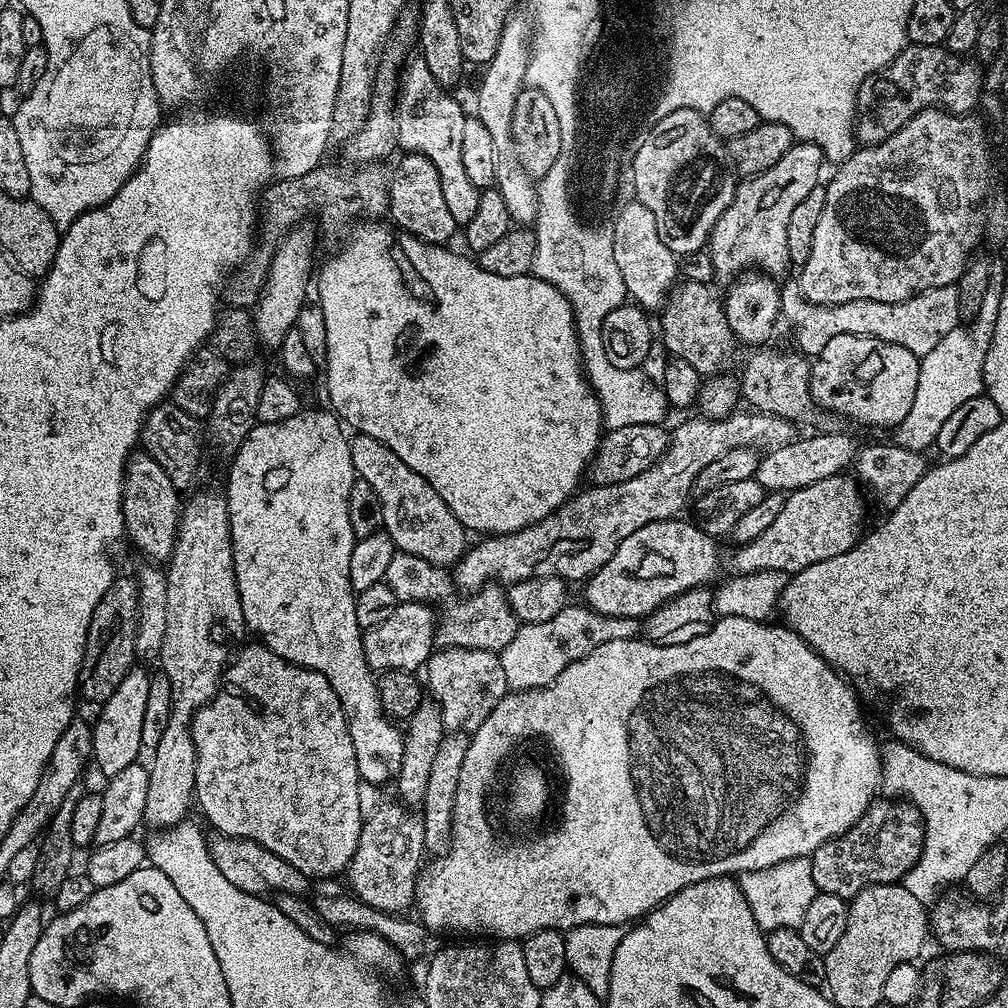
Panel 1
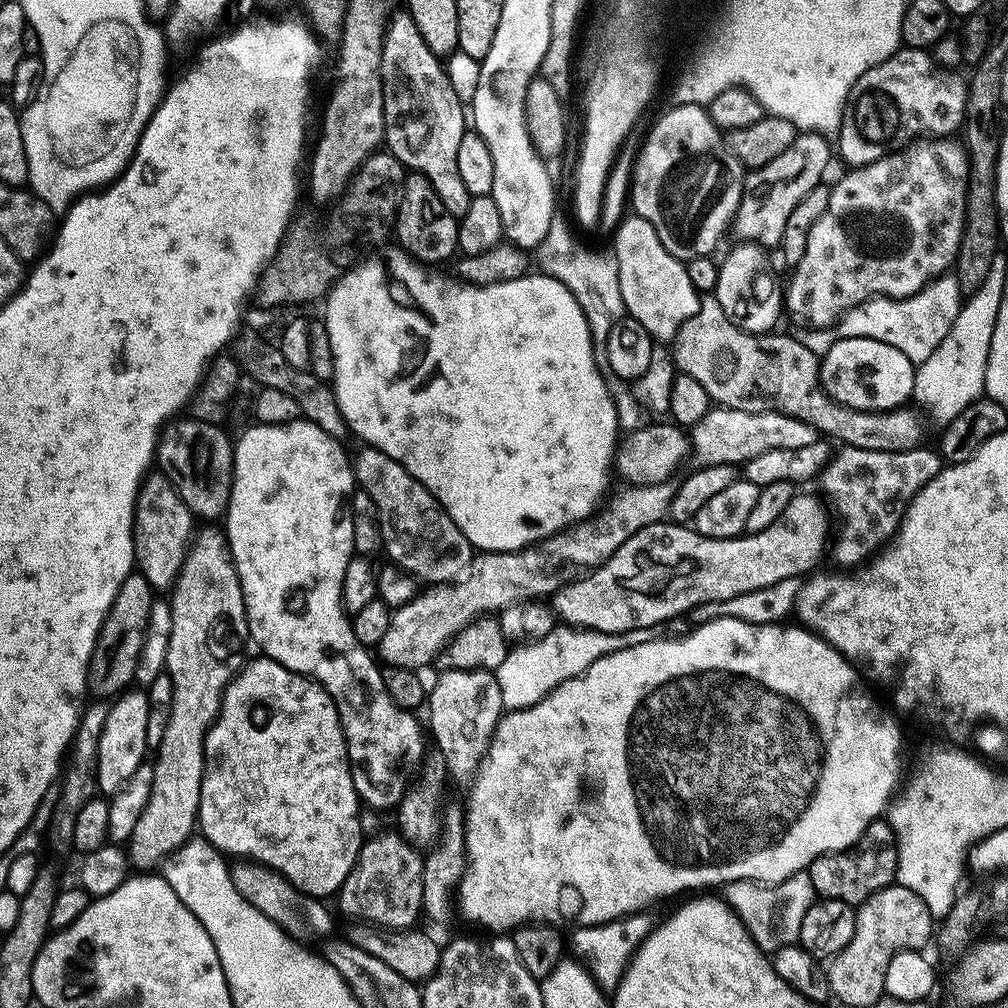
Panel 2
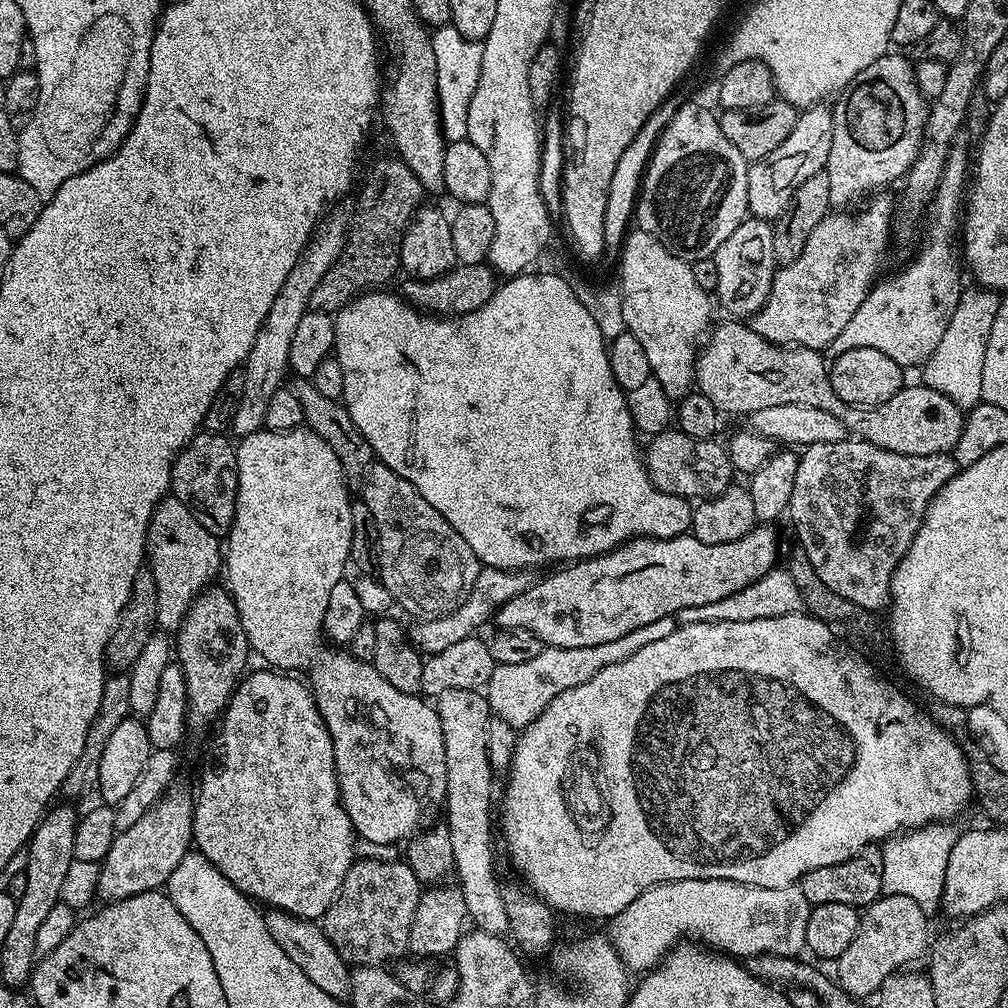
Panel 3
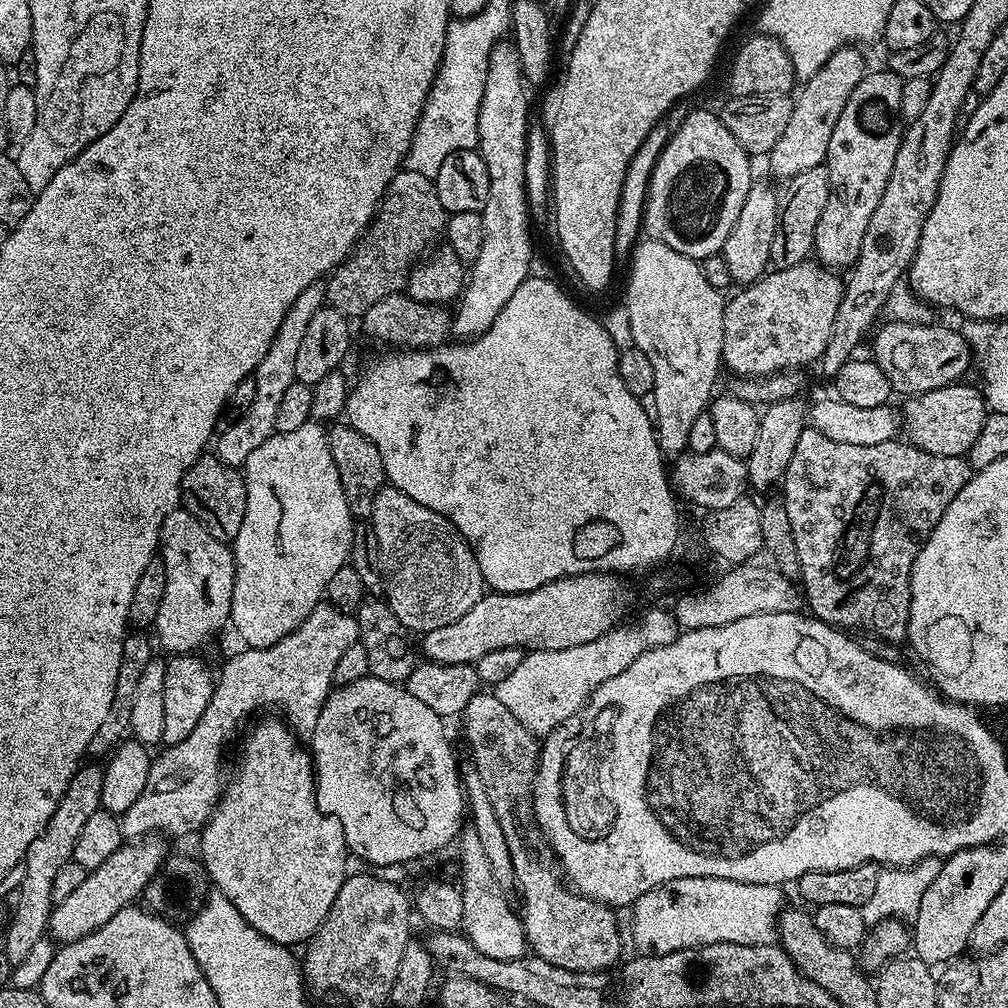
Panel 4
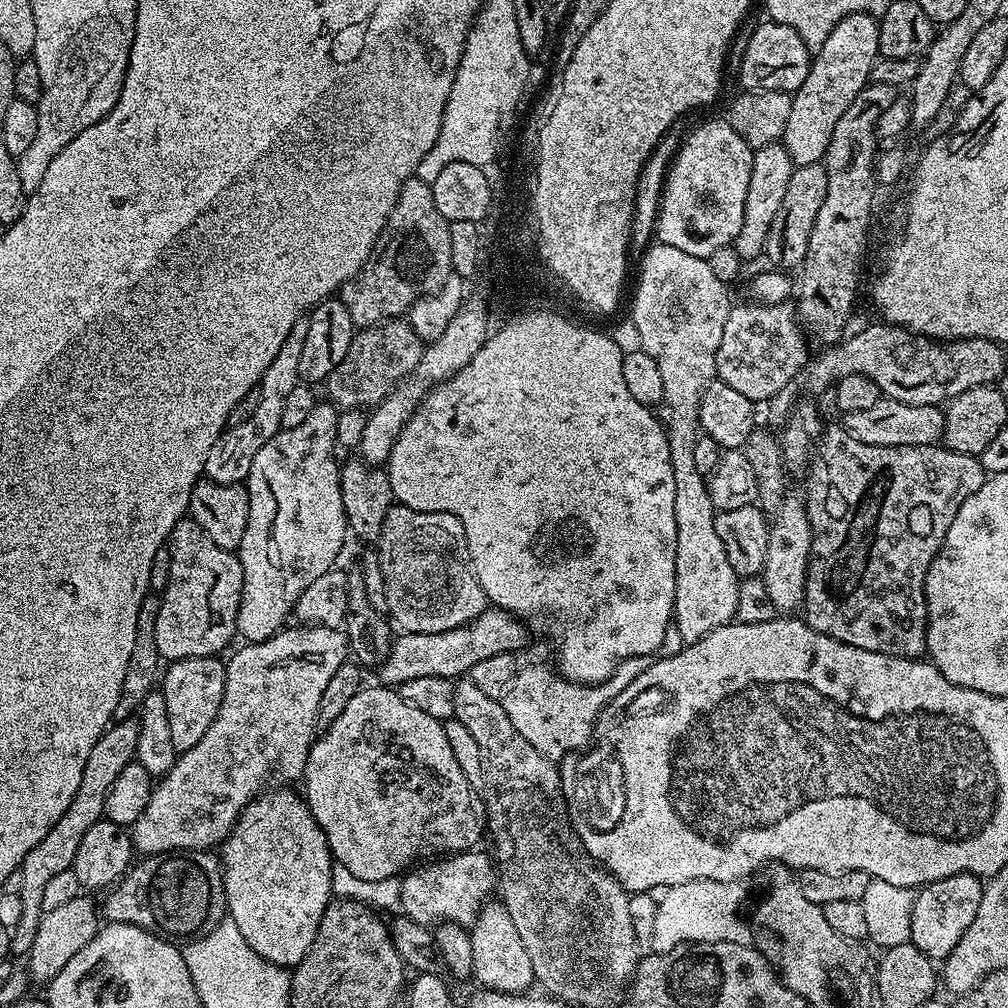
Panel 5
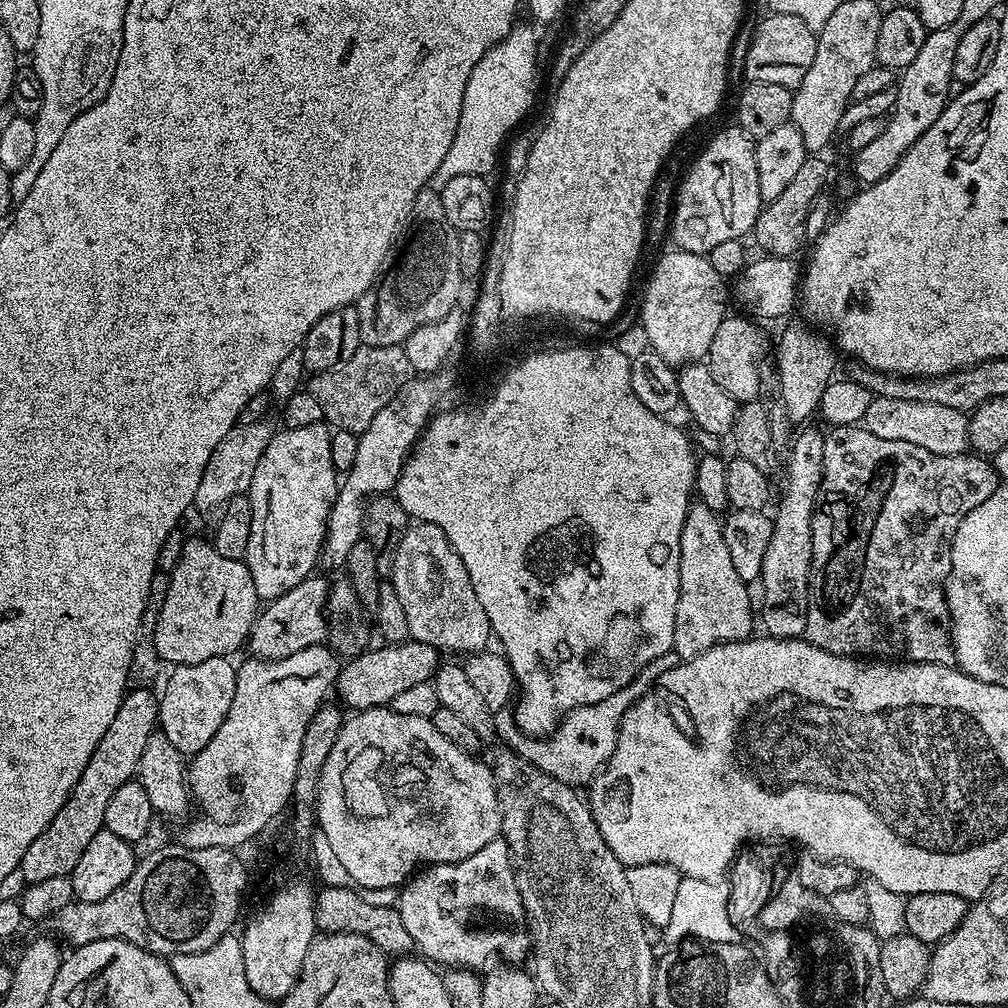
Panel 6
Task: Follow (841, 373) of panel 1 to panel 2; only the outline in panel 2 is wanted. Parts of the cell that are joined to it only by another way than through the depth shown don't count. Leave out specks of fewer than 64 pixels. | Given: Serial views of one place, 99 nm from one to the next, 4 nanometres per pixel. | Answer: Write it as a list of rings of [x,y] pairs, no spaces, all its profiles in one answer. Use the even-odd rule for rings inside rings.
[[[874,338],[835,339],[820,361],[820,387],[836,401],[867,412],[889,412],[913,399],[917,365],[902,351]]]

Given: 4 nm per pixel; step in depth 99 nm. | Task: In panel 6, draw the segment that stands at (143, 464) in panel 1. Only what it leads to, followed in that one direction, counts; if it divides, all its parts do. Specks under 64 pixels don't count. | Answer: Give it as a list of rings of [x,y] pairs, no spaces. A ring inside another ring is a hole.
[[[185,539],[182,558],[178,558],[178,566],[174,566],[170,573],[170,590],[166,590],[166,602],[162,602],[162,610],[158,614],[154,637],[156,649],[161,661],[168,666],[206,662],[206,658],[219,656],[231,657],[232,652],[245,647],[257,615],[258,597],[254,590],[254,578],[250,578],[247,563],[218,554],[216,547],[207,539]]]

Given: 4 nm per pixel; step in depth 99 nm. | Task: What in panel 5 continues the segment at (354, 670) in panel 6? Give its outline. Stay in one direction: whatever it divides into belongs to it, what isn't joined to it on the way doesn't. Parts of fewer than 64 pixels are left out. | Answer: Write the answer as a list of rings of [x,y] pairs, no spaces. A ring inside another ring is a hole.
[[[485,607],[469,624],[445,632],[404,632],[392,642],[388,657],[379,665],[379,683],[384,686],[398,686],[410,682],[410,678],[453,678],[463,677],[474,666],[494,654],[519,653],[519,648],[528,640],[524,629],[525,621],[503,608]]]

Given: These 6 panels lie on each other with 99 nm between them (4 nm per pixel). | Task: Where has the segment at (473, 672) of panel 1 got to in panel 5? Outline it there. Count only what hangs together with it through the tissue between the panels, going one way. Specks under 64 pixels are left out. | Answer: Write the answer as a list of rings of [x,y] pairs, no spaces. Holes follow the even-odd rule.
[[[492,898],[481,907],[476,921],[470,925],[472,938],[472,953],[474,954],[474,966],[472,975],[475,983],[481,989],[490,992],[510,992],[524,994],[533,987],[536,975],[534,966],[530,966],[530,958],[526,955],[526,946],[522,946],[522,937],[518,929],[514,927],[514,921],[510,918],[510,910],[499,899]]]

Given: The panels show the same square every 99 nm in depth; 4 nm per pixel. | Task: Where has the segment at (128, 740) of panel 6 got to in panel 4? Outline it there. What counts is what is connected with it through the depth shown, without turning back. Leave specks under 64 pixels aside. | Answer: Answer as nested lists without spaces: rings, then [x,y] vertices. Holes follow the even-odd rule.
[[[88,763],[76,771],[66,794],[62,794],[62,802],[58,802],[58,810],[54,810],[42,834],[38,834],[38,838],[30,842],[30,850],[26,850],[24,855],[26,878],[22,878],[22,886],[16,889],[18,902],[11,909],[12,921],[8,924],[8,933],[5,934],[4,944],[2,944],[2,951],[7,954],[12,965],[22,962],[26,958],[26,953],[40,940],[45,939],[48,920],[52,917],[54,907],[52,899],[54,877],[57,876],[58,870],[62,870],[62,866],[66,866],[66,862],[72,859],[72,851],[78,843],[78,833],[86,827],[87,820],[95,812],[101,811],[104,769],[99,763]]]

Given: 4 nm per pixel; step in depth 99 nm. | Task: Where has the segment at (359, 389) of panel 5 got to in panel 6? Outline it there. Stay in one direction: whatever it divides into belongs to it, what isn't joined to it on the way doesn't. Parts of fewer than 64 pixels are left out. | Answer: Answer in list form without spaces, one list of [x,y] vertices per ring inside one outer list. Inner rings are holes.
[[[401,345],[362,346],[350,358],[346,358],[346,362],[334,366],[329,372],[315,373],[307,381],[306,391],[314,394],[314,398],[318,401],[318,406],[322,406],[324,420],[333,429],[359,434],[366,430],[366,426],[370,426],[372,419],[378,415],[378,410],[382,410],[382,406],[386,406],[386,402],[390,402],[390,398],[394,398],[394,394],[398,394],[398,390],[409,378],[408,359]]]

